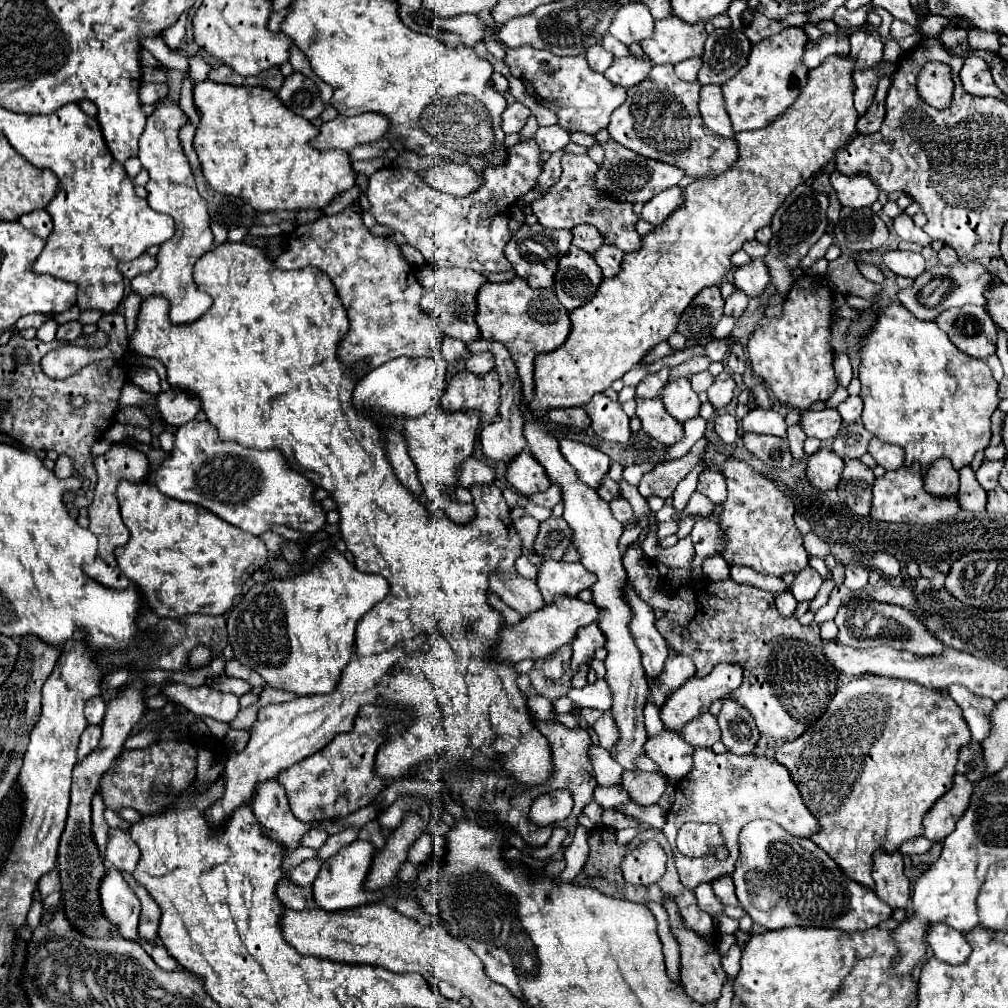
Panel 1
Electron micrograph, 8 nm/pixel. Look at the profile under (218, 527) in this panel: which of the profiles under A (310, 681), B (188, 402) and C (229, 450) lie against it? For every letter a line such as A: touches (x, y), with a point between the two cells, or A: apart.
A: touches (236, 599)
B: apart
C: touches (205, 508)

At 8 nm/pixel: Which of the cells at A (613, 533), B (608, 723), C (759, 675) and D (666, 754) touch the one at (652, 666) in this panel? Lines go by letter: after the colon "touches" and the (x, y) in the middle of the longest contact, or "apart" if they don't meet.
A: touches (632, 634)
B: apart
C: touches (639, 597)
D: apart

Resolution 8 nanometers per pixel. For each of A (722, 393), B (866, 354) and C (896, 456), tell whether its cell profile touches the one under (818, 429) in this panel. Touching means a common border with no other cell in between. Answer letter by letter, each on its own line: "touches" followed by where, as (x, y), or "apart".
A: apart
B: apart
C: apart

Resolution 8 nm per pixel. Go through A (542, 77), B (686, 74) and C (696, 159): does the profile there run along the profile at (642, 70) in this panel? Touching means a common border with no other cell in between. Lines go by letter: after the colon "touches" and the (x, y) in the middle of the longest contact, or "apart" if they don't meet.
A: touches (613, 83)
B: apart
C: touches (642, 80)

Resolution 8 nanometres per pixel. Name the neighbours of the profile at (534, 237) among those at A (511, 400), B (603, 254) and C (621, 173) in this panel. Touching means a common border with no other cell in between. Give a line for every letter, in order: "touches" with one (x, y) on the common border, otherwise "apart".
A: apart
B: apart
C: apart

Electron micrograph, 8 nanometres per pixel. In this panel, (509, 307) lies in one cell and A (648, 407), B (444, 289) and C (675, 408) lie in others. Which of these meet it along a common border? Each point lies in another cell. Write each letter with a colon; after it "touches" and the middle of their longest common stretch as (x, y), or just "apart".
A: apart
B: touches (476, 309)
C: apart

